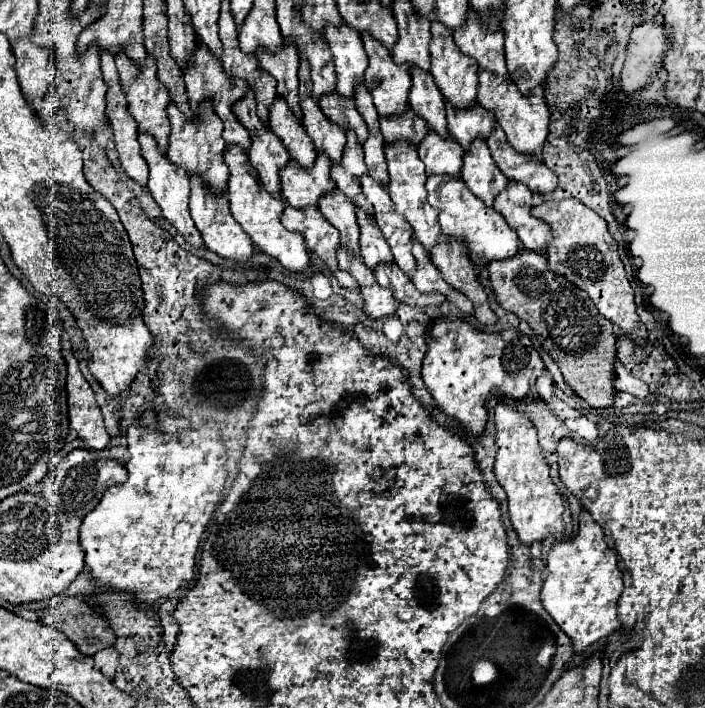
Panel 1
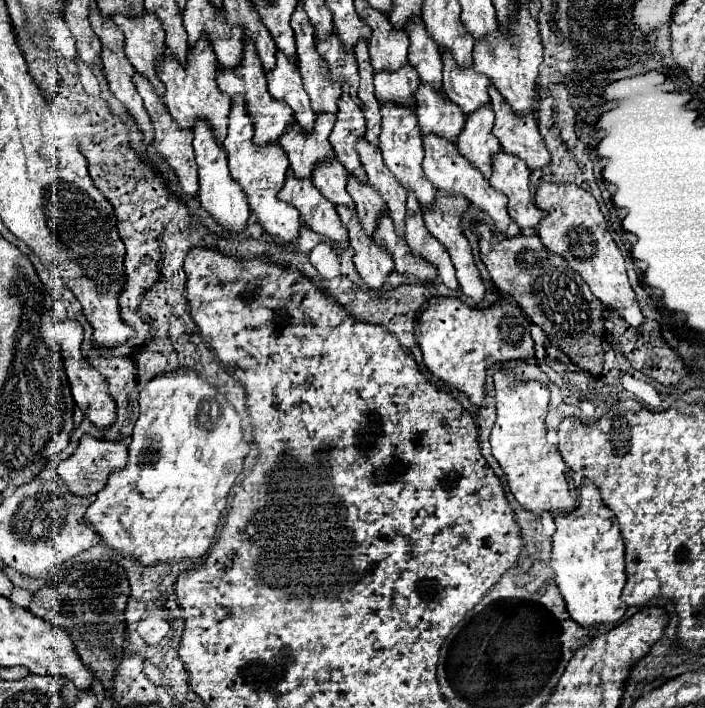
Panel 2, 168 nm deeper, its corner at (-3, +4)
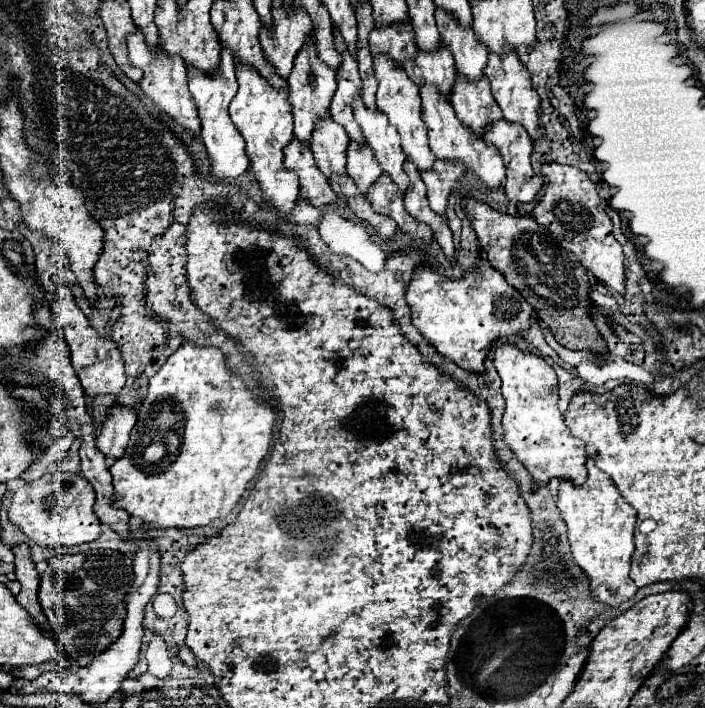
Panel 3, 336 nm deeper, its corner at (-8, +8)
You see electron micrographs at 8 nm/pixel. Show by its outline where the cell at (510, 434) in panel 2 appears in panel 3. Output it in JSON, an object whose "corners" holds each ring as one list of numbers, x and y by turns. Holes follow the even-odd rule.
{"corners":[[506,343,494,351,494,367,502,379,502,395,506,401,502,427,504,427,504,443,516,455,516,459,526,467,536,485,550,483,554,477,558,481,572,481,574,485,584,485,586,481,586,453,584,443,568,433,564,425,564,417,558,411,558,381,554,369,538,355,524,353,516,345]]}

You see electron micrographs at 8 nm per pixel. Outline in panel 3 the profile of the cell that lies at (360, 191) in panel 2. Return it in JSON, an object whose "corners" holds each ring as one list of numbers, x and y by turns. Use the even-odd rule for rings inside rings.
{"corners":[[350,141,346,155,348,155,346,173,354,179,360,193,366,195,370,185,374,185,380,179,382,169,376,165,376,159,372,157,372,149,368,149,366,145,352,145]]}

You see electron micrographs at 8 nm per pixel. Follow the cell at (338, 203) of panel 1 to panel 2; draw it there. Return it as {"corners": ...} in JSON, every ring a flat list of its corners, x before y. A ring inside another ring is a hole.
{"corners":[[335,157,331,161,327,161,327,165,319,165,319,169,315,169,315,177,311,177,311,181,321,191,321,195,327,197,329,201,343,203,349,209,355,209,351,195,345,189,347,169,343,169,343,165,339,165,339,161,335,161]]}

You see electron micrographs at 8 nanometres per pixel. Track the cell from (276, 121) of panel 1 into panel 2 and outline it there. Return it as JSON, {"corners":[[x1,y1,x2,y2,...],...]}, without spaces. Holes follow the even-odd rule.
{"corners":[[277,49,275,69,267,71,265,75,267,75,269,93,275,99,283,99,293,109,297,123,305,131,311,131,315,125,315,113,311,109,307,91,303,89,297,61,287,61,287,57,283,57,283,53,279,53,279,49]]}

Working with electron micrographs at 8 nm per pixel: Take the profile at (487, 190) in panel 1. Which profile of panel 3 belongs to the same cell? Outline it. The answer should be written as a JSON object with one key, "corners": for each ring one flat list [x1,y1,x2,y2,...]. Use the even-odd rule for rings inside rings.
{"corners":[[486,77,484,81,476,81,476,85,458,79,456,89,452,89,452,107,462,125,466,125,476,137,482,137,488,125,502,119]]}

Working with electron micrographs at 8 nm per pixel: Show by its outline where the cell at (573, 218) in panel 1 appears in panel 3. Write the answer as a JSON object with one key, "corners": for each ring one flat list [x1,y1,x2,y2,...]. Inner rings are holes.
{"corners":[[546,163,542,165,542,177,546,179,546,193,536,203,532,217,550,229,554,239,568,251,572,251,582,267,592,273,600,283,614,289,618,295,626,291,626,273,624,273,624,253,622,245,612,235,612,221,600,205,600,195,590,177,570,165]]}

